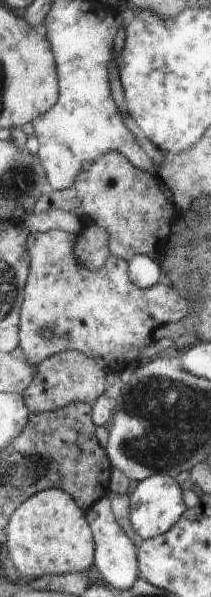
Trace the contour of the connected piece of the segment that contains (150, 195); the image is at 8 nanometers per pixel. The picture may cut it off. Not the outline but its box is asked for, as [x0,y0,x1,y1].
[33,152,176,266]

